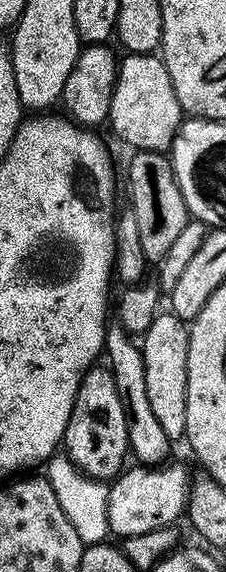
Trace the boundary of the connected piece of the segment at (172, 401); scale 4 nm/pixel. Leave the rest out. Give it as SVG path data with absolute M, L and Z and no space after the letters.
M170 313L156 315L153 325L141 336L141 350L145 361L145 390L149 405L157 416L165 437L179 441L187 434L185 405L187 404L187 382L189 373L189 327L182 319Z

